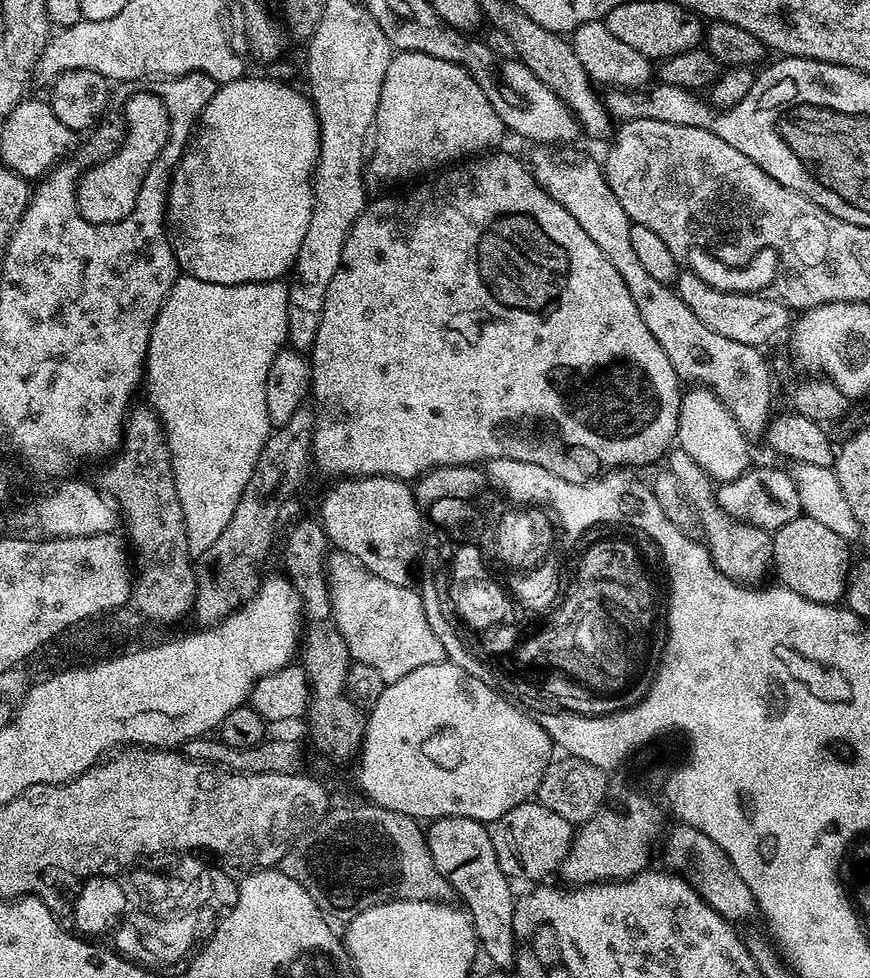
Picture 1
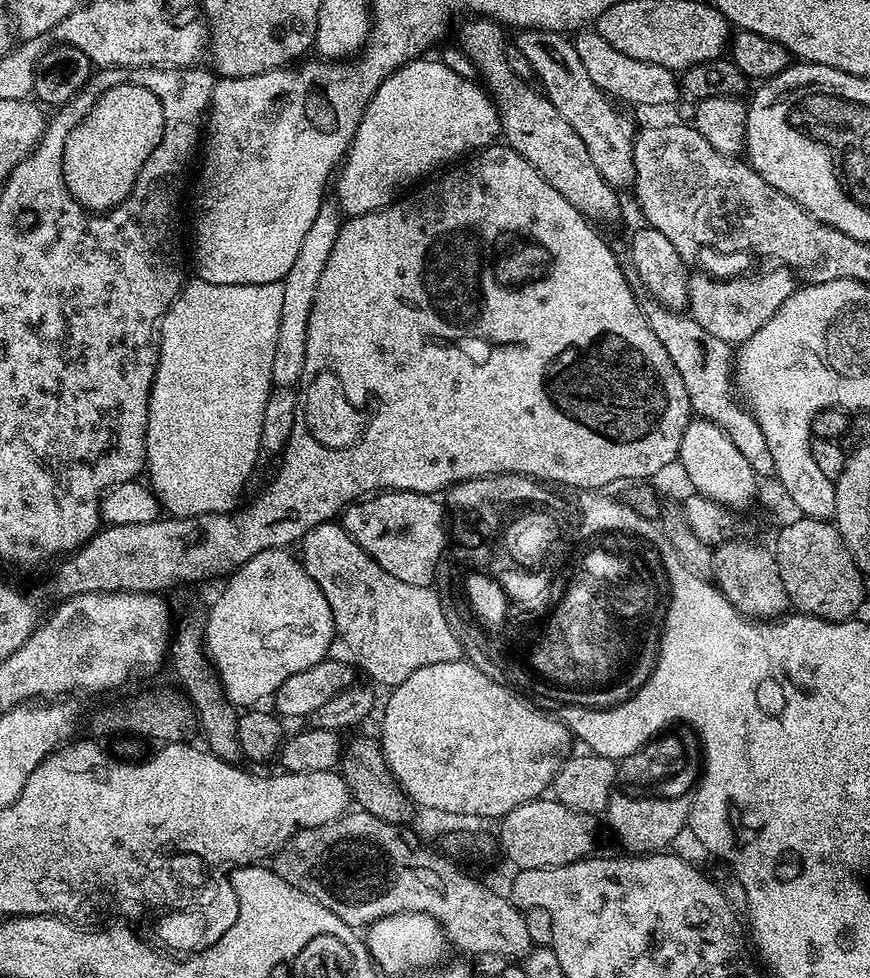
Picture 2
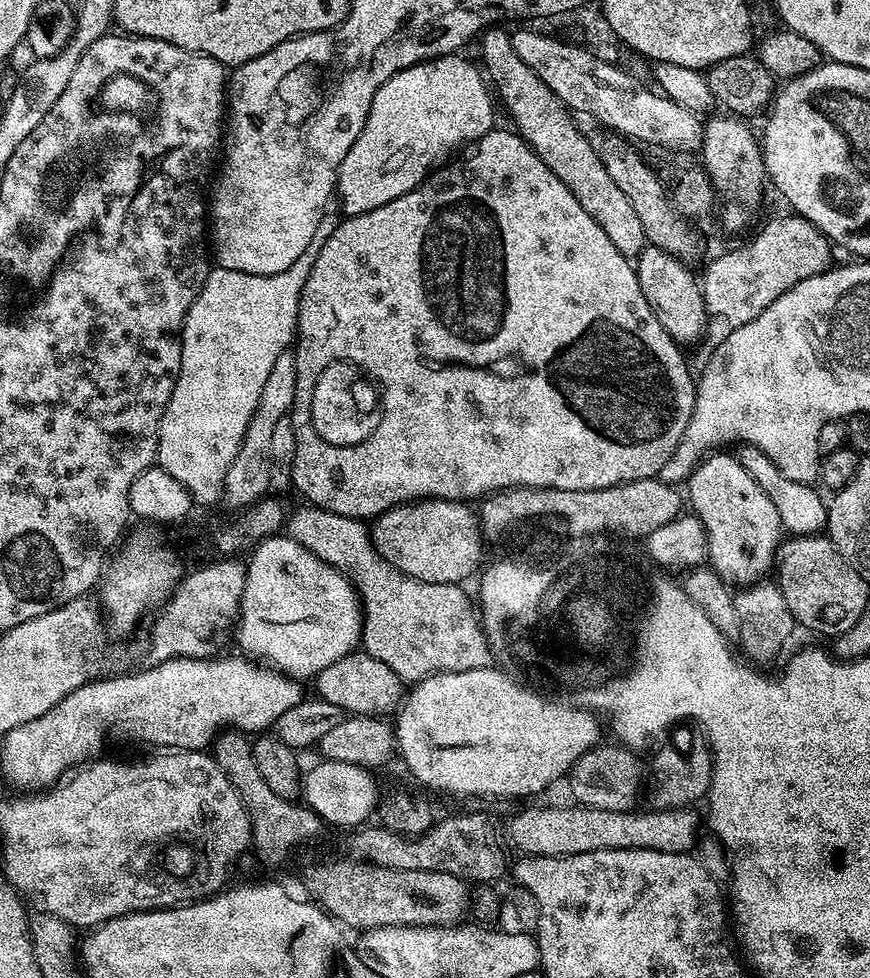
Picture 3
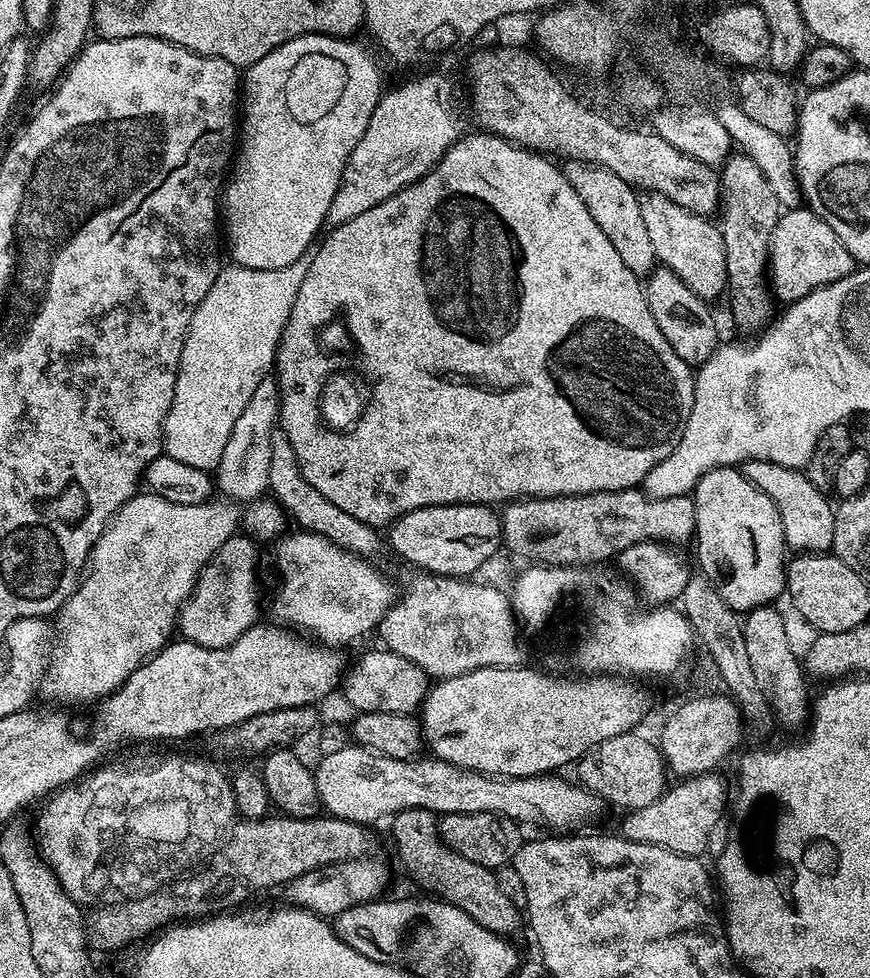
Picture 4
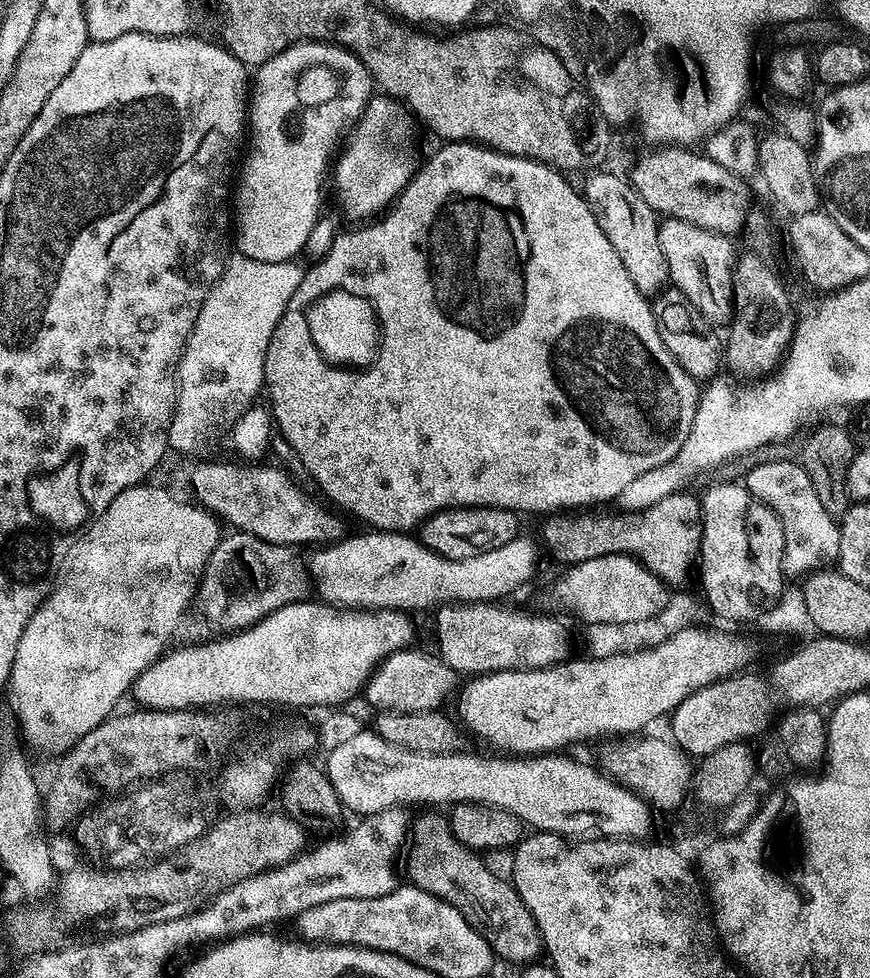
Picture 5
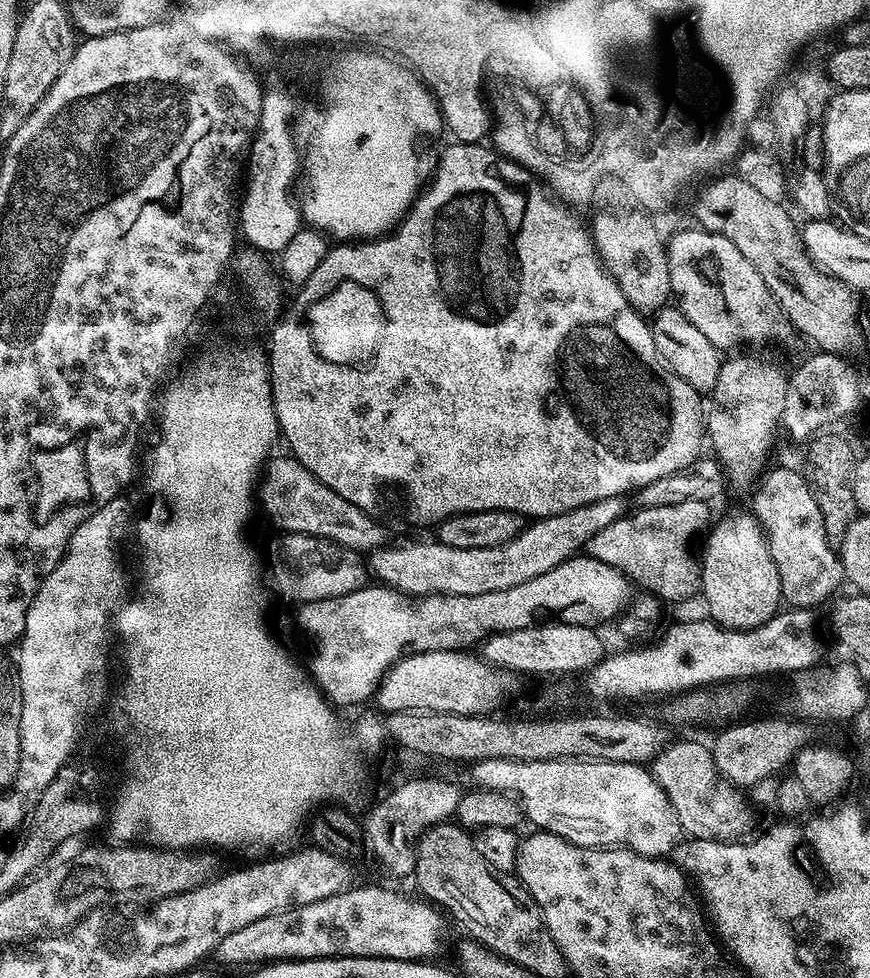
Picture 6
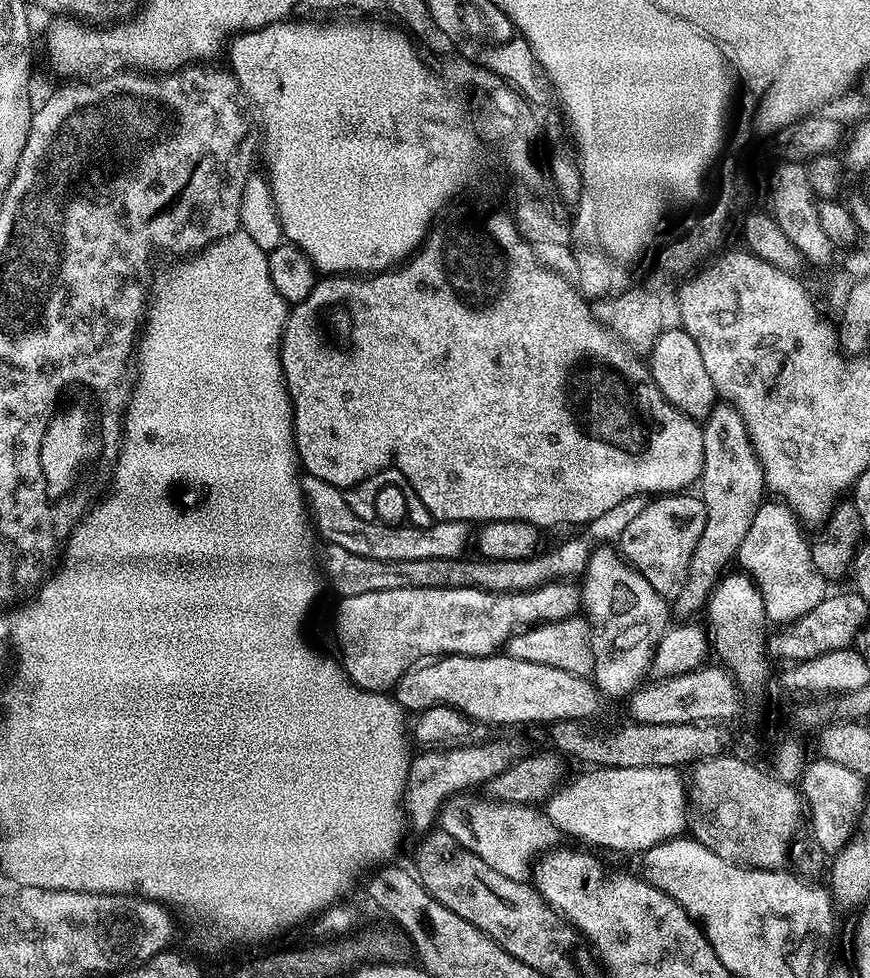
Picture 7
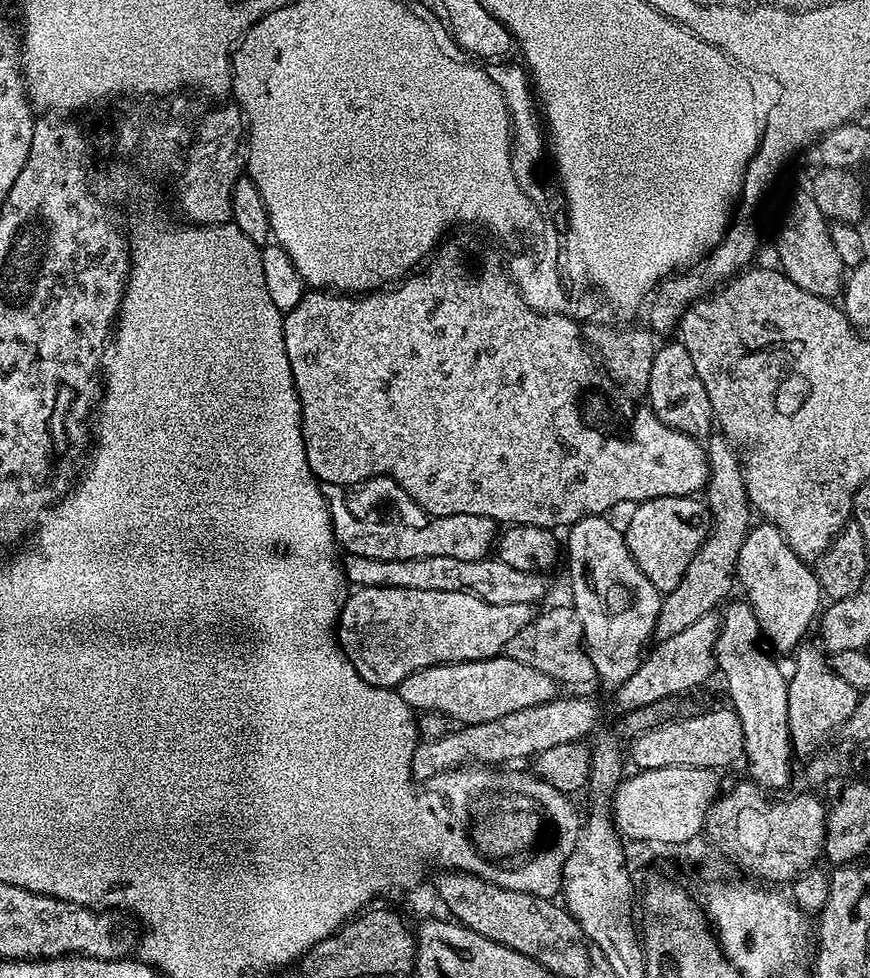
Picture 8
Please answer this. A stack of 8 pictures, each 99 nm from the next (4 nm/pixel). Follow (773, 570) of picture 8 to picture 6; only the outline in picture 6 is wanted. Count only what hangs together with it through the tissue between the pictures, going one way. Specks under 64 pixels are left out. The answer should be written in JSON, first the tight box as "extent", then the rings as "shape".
{"extent":[751,467,846,610],"shape":[[[769,467],[763,473],[758,487],[751,493],[751,495],[753,494],[752,506],[754,508],[752,514],[765,532],[768,549],[771,552],[771,557],[774,558],[775,565],[778,567],[780,594],[783,603],[792,608],[812,610],[817,607],[815,604],[820,604],[823,600],[828,599],[831,601],[837,595],[835,592],[839,590],[840,583],[843,585],[846,580],[844,567],[839,558],[839,553],[824,535],[822,514],[818,508],[818,502],[814,502],[808,481],[797,469],[795,472],[792,468],[771,468]]]}

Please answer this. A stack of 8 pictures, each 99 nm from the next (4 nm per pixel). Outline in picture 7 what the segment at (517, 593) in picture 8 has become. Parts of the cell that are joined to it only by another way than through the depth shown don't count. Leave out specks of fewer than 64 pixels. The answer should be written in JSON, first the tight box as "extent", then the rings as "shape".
{"extent":[318,494,649,597],"shape":[[[637,494],[618,502],[611,510],[606,510],[598,518],[583,525],[577,536],[558,545],[556,551],[535,554],[527,560],[486,560],[461,558],[458,560],[435,560],[422,558],[418,562],[378,562],[378,558],[362,558],[362,554],[354,554],[342,546],[325,543],[324,553],[319,553],[318,560],[322,565],[322,576],[337,592],[337,597],[354,594],[374,594],[382,590],[406,590],[407,588],[482,588],[485,592],[525,592],[543,584],[552,584],[555,580],[576,578],[588,569],[588,563],[596,548],[611,545],[619,541],[622,530],[646,510],[649,497]]]}

